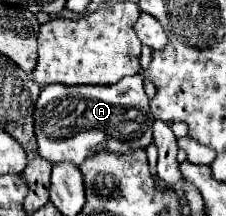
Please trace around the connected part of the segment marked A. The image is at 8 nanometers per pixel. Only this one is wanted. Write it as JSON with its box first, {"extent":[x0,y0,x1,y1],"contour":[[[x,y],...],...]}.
{"extent":[33,75,153,165],"contour":[[[139,75],[119,81],[115,83],[115,87],[63,87],[61,83],[47,85],[41,89],[41,95],[39,95],[39,101],[35,103],[35,113],[33,113],[37,153],[51,163],[69,161],[79,165],[83,163],[83,159],[87,159],[87,155],[95,155],[95,151],[103,151],[103,149],[107,151],[145,149],[153,141],[153,135],[151,135],[153,115],[147,103],[149,103],[149,97],[145,95],[143,79],[139,79]]]}

